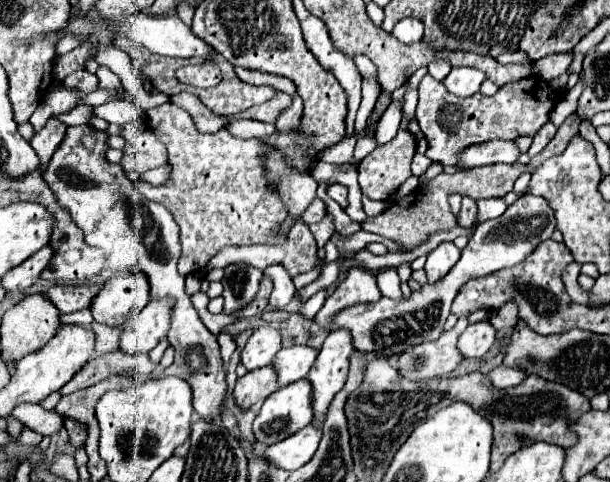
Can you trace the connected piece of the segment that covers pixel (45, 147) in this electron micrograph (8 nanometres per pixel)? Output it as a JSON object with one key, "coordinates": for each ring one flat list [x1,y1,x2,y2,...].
{"coordinates":[[50,117,50,119,46,121,46,125,44,125,40,131,34,133,34,137,32,137,30,143,32,143,34,151,36,151,38,157,40,157,40,169,42,169,42,171,44,171,48,159,52,157,52,153,56,151,56,147,60,145,60,141,64,139,66,127,68,127,68,125,64,125,60,119]]}

